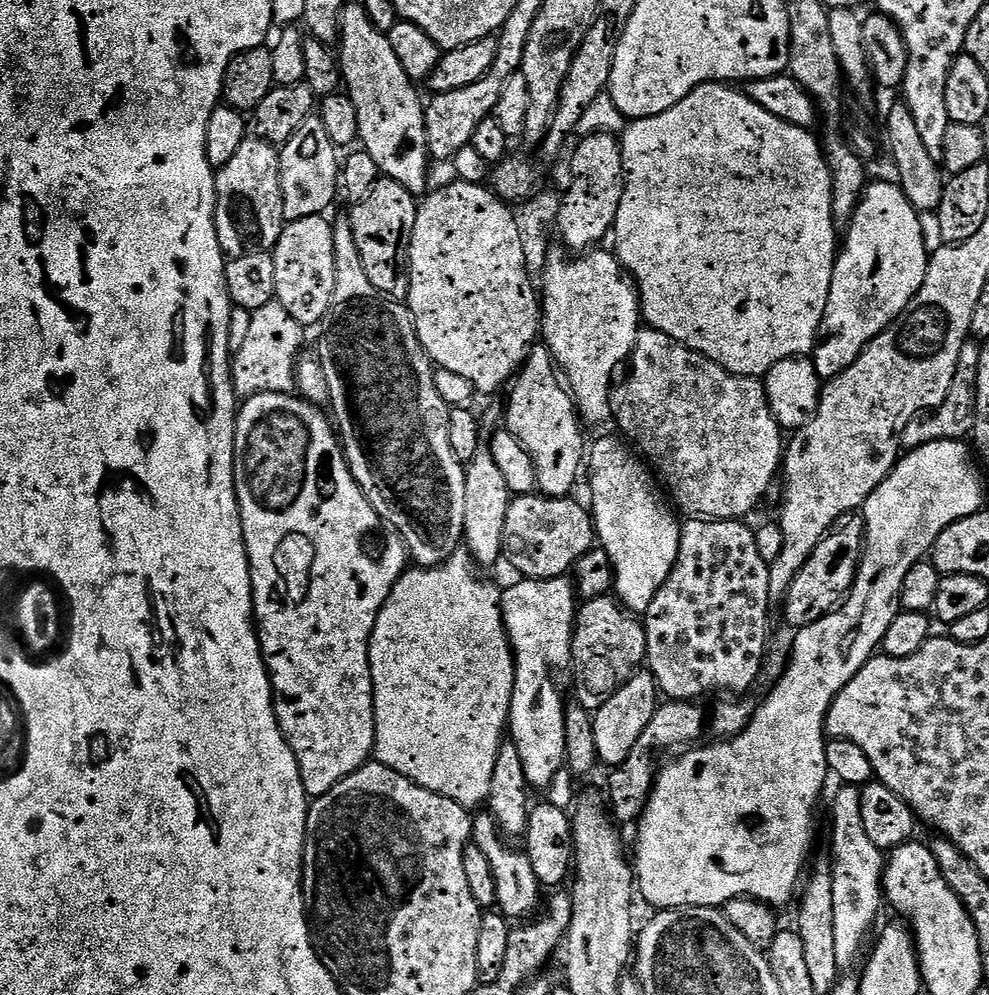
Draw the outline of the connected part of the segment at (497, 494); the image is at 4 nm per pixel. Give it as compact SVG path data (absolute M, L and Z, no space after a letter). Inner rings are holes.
M482 442L475 451L471 463L467 465L462 487L464 499L462 511L464 513L464 544L467 553L477 564L492 566L500 562L503 555L503 540L505 532L506 510L512 501L511 493L506 486L496 463L493 461L492 447L489 443Z

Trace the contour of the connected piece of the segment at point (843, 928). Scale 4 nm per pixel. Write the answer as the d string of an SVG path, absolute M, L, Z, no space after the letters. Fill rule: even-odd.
M855 785L839 787L834 800L834 862L832 874L832 905L834 906L834 954L839 969L844 970L856 958L876 915L884 904L884 854L876 848L862 828L859 789Z

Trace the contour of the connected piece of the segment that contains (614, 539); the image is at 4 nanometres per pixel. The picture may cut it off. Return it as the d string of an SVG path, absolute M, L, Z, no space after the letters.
M623 439L620 440L600 440L592 448L590 516L594 521L594 532L598 537L599 547L600 544L604 547L603 555L612 563L614 592L619 603L629 613L632 611L644 614L647 613L650 602L654 602L658 590L667 582L668 575L678 558L681 525L676 524L675 518L660 505L660 500L652 489L653 473L646 467L645 461L629 451Z

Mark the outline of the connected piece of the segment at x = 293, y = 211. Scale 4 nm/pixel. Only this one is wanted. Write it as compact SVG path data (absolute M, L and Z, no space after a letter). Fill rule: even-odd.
M305 122L287 144L283 145L278 152L278 171L280 174L280 196L282 197L282 212L288 215L289 221L300 220L307 216L319 216L327 213L332 199L338 196L338 160L336 164L338 149L332 139L321 128L319 123Z

